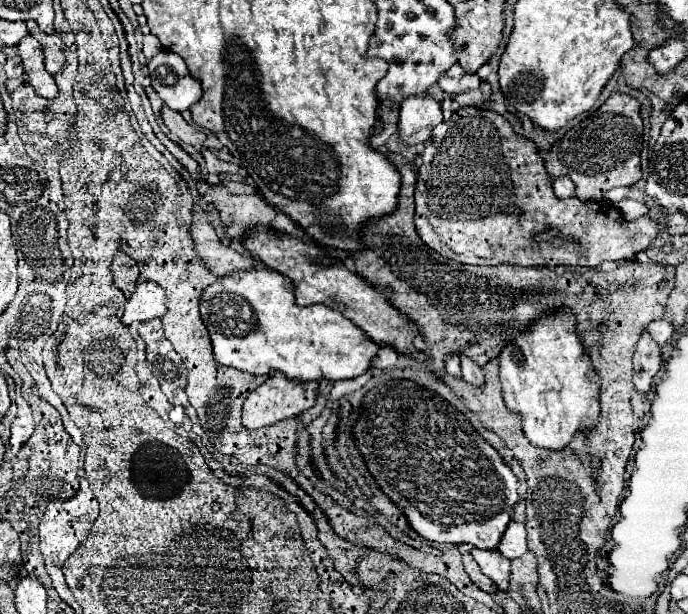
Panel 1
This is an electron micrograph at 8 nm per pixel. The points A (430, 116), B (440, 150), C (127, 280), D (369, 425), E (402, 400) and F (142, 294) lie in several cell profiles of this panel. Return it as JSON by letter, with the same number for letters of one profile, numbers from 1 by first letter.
{"A":1,"B":2,"C":3,"D":4,"E":4,"F":5}

